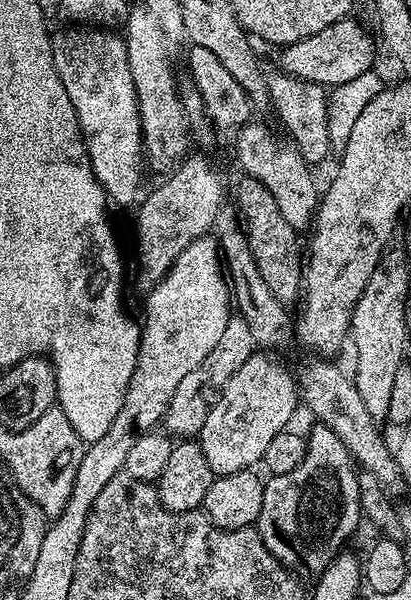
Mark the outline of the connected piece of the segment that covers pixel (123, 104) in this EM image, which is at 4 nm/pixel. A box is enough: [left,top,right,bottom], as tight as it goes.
[51,27,145,206]

